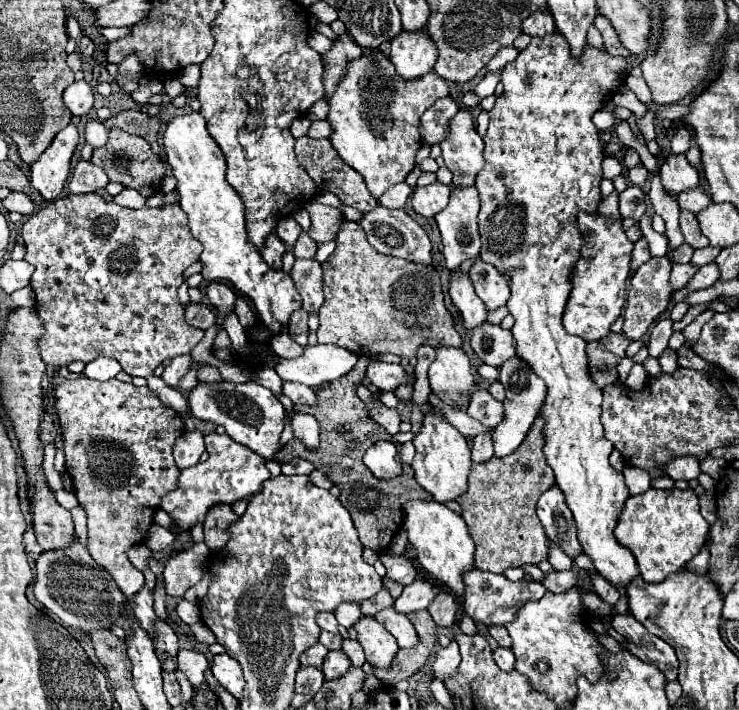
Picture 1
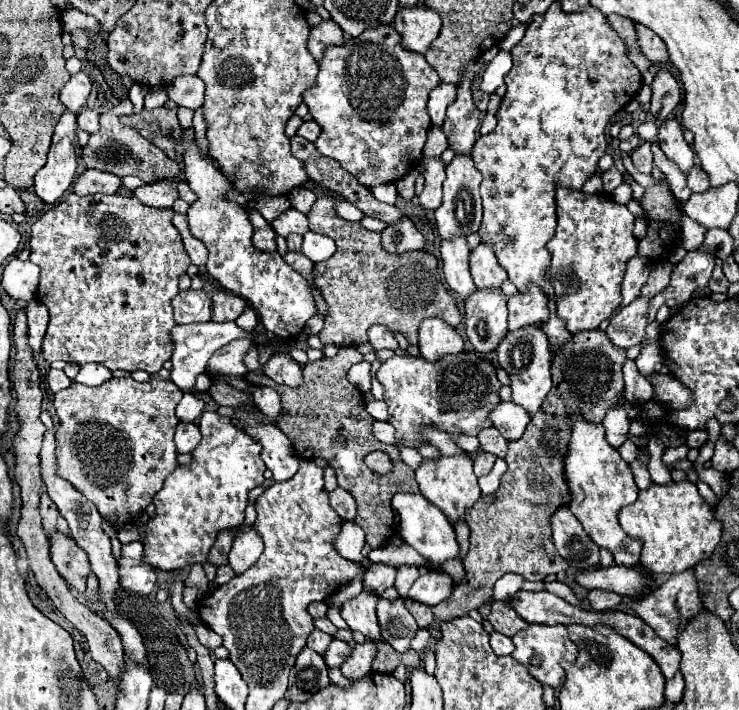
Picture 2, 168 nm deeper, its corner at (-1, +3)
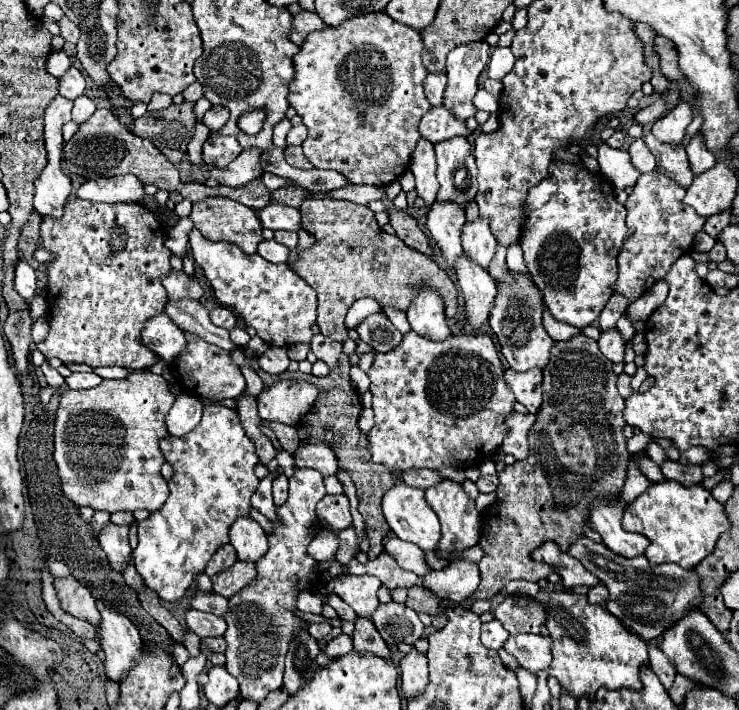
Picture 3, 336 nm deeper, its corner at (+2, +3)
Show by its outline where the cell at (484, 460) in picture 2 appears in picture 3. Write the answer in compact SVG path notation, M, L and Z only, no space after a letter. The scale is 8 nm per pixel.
M479 476L479 480L477 480L479 492L493 492L493 490L497 490L497 484L499 484L497 476Z

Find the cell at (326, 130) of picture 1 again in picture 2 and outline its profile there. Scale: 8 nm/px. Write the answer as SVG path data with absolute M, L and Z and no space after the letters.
M312 120L312 122L304 122L298 130L296 130L296 134L298 136L302 136L302 138L306 138L306 140L310 140L310 142L314 142L316 138L318 138L318 134L320 134L320 126Z

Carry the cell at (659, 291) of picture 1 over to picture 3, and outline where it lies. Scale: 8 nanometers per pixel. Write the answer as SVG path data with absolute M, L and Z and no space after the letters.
M611 328L609 332L601 332L599 338L599 350L611 360L611 362L623 362L625 358L625 344L627 340L617 328Z

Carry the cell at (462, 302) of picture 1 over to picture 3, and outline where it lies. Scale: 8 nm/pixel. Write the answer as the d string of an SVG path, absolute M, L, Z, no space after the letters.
M433 204L427 216L427 228L441 250L441 256L449 270L455 270L455 264L463 252L461 248L461 228L465 224L465 210L457 204Z

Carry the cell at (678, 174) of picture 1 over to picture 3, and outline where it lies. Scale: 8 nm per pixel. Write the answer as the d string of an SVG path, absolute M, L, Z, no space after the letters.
M679 104L671 112L667 112L663 118L659 118L653 126L651 132L659 142L665 144L681 144L685 136L685 128L693 120L693 108L689 104Z

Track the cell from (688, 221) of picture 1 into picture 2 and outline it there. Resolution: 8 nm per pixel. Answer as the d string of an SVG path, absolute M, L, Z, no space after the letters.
M652 142L652 154L654 154L654 166L666 176L666 180L668 180L674 196L680 198L682 202L688 200L688 196L690 196L692 192L690 192L690 188L686 186L686 174L684 174L672 160L668 160L668 158L664 156L664 152L660 150L658 142Z

